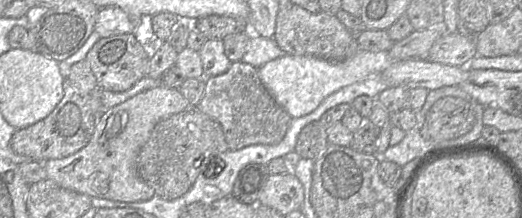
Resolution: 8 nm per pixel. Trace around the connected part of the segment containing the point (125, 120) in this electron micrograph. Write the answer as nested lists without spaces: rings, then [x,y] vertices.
[[[162,84],[103,110],[91,140],[85,147],[65,158],[51,159],[43,163],[47,178],[63,188],[89,197],[122,202],[150,200],[155,191],[139,177],[136,170],[139,151],[160,121],[189,107],[188,100],[179,89],[167,88]]]

